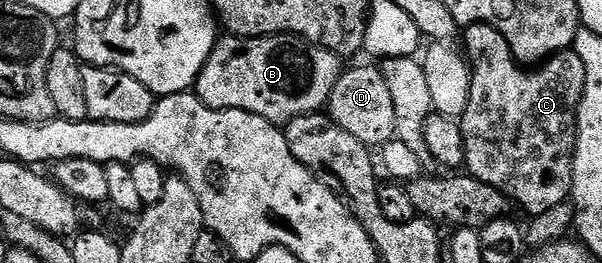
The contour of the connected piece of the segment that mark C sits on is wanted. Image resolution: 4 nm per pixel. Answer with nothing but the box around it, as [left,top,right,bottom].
[461,24,585,216]

